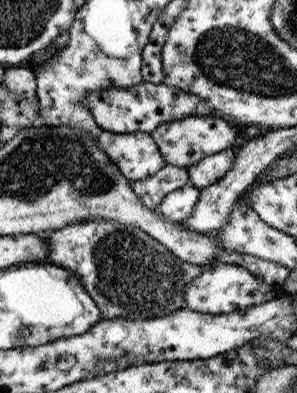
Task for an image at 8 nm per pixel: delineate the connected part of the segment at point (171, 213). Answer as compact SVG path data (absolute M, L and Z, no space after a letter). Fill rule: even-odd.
M187 184L163 198L155 212L168 222L182 224L193 213L200 194L201 189Z

